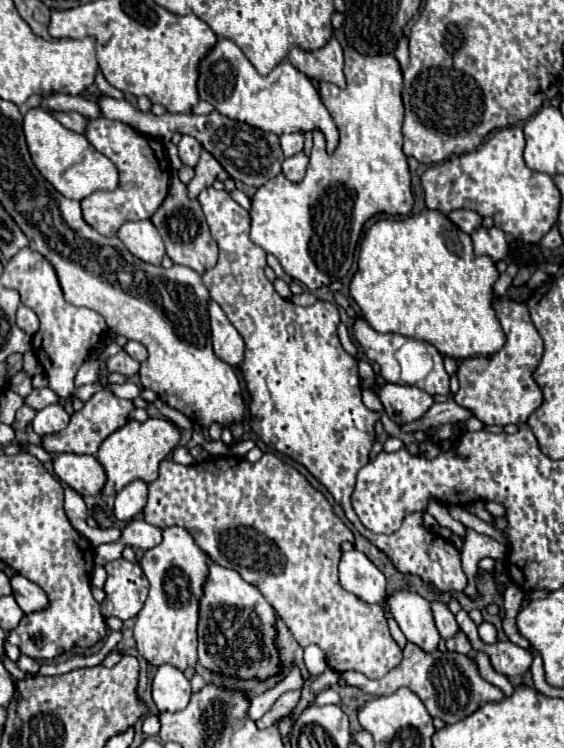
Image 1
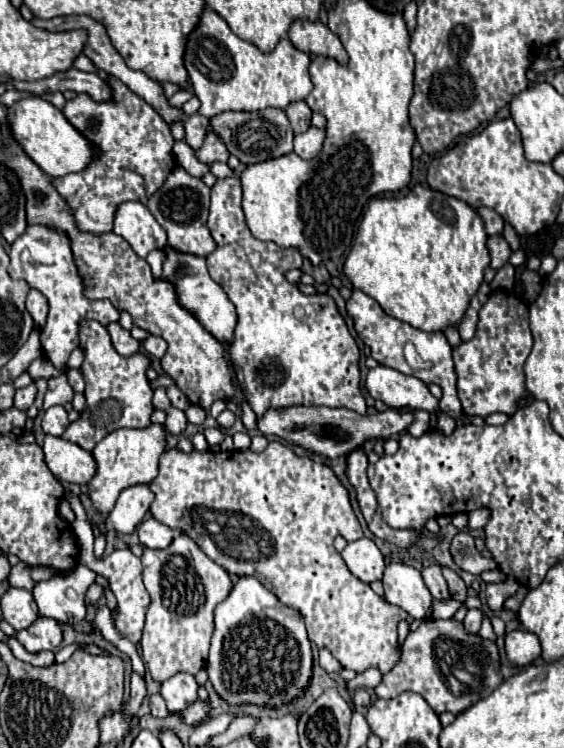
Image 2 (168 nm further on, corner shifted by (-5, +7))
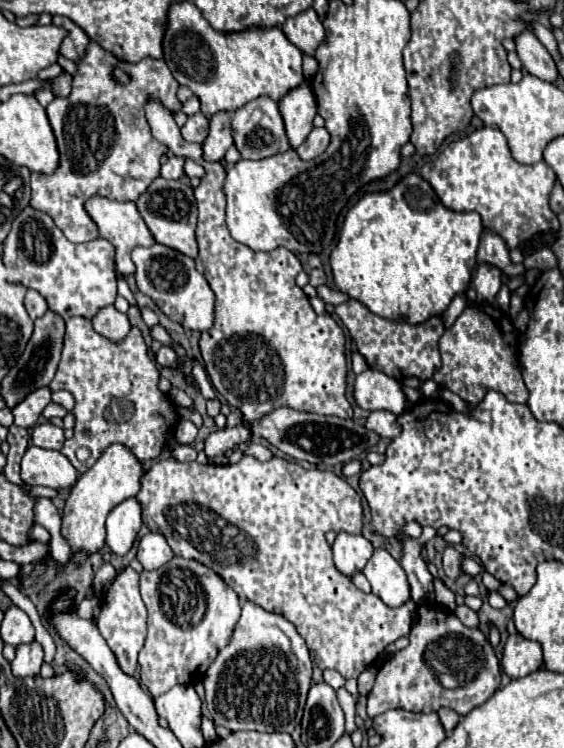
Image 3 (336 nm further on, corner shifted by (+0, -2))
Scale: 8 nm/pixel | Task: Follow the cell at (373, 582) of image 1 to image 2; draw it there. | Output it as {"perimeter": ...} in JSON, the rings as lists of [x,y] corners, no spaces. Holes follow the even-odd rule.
{"perimeter":[[[360,538],[354,542],[348,542],[342,550],[342,558],[348,566],[348,570],[364,584],[372,584],[376,580],[382,580],[384,574],[384,558],[376,544],[370,538]]]}

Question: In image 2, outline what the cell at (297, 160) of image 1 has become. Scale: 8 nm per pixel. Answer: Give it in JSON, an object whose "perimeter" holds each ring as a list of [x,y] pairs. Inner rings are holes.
{"perimeter":[[[310,126],[310,130],[294,138],[294,154],[298,154],[302,160],[312,160],[322,150],[322,138],[324,130]]]}

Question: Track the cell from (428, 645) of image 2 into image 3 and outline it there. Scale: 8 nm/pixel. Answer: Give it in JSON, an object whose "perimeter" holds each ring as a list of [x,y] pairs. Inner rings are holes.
{"perimeter":[[[435,601],[417,605],[417,615],[409,633],[409,645],[393,653],[377,673],[377,681],[367,695],[367,713],[377,717],[387,709],[405,709],[413,713],[431,713],[439,707],[449,707],[459,715],[467,715],[471,709],[483,705],[501,685],[499,661],[487,637],[479,629],[465,627],[451,611],[437,607]]]}

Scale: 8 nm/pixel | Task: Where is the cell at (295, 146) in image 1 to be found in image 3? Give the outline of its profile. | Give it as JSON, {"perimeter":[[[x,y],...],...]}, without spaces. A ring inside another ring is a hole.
{"perimeter":[[[303,81],[299,87],[291,89],[279,101],[279,107],[285,121],[289,143],[293,149],[297,149],[313,129],[313,117],[317,115],[317,103],[311,83]]]}

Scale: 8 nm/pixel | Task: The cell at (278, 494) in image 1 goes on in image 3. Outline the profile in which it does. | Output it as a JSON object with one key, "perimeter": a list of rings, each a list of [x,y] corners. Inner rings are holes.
{"perimeter":[[[243,455],[239,463],[221,467],[163,459],[141,477],[141,489],[135,499],[141,505],[143,523],[149,531],[161,533],[175,555],[207,565],[221,575],[241,599],[249,599],[265,611],[279,613],[293,623],[321,669],[335,669],[345,679],[359,677],[389,643],[409,635],[417,611],[413,601],[401,607],[389,607],[377,595],[357,589],[351,579],[333,565],[333,553],[325,541],[325,533],[331,529],[361,533],[363,505],[359,493],[331,469],[303,467],[279,457],[261,463],[251,455]]]}

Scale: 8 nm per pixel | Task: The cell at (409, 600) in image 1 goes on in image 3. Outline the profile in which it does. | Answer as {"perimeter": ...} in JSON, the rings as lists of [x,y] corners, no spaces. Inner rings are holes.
{"perimeter":[[[375,549],[363,567],[363,575],[367,577],[371,591],[389,607],[399,607],[409,601],[409,583],[405,571],[399,561],[389,555],[389,551]]]}

